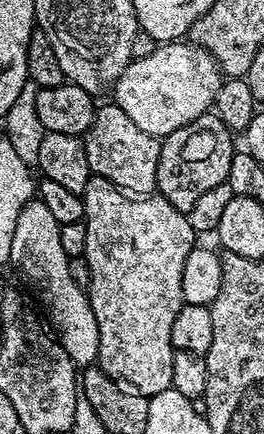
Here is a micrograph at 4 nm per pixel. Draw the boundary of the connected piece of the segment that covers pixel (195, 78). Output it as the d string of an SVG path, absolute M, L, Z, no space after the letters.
M191 41L161 43L150 57L133 59L117 77L114 102L142 133L163 137L209 114L219 97L221 84L220 66L206 49Z

